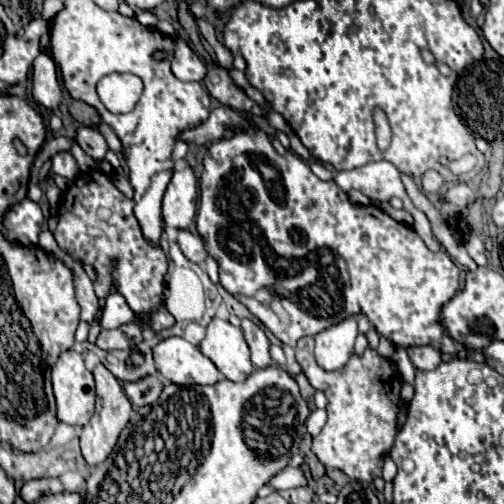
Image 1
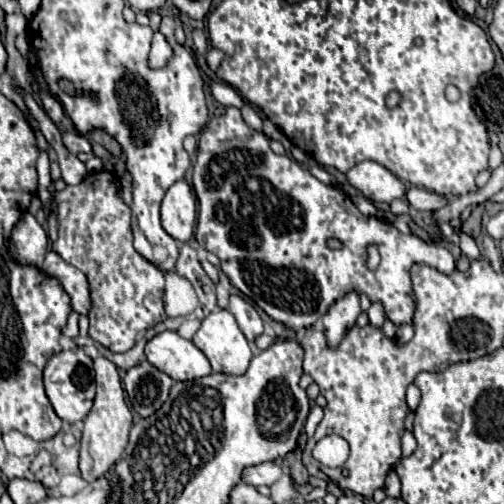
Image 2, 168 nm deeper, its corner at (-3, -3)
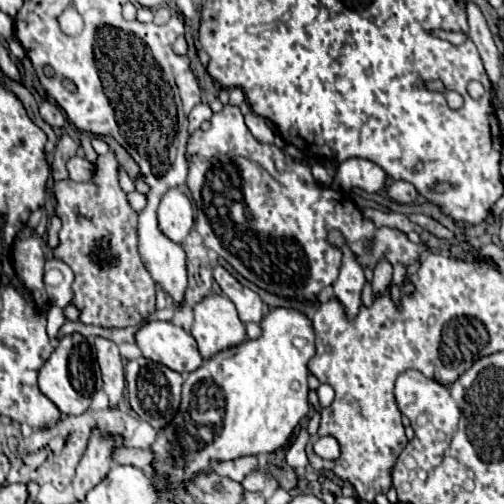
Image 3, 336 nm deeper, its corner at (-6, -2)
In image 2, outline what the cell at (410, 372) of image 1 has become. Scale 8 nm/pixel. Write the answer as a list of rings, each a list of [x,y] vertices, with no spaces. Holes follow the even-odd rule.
[[[410,384],[406,391],[406,402],[410,411],[416,410],[419,405],[420,398],[420,390],[414,384]]]

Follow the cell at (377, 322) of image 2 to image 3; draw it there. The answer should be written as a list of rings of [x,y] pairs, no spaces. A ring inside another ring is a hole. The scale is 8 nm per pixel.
[[[386,259],[382,263],[378,263],[374,267],[374,279],[372,279],[372,289],[376,295],[384,293],[384,289],[390,285],[392,281],[392,265],[386,263]]]

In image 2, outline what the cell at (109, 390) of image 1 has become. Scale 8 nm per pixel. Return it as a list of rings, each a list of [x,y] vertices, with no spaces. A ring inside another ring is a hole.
[[[97,358],[93,361],[93,370],[95,372],[96,396],[93,408],[83,422],[81,460],[79,460],[81,476],[87,482],[101,478],[121,458],[121,454],[127,446],[127,440],[129,440],[129,428],[131,428],[131,418],[133,418],[129,406],[125,404],[125,392],[121,388],[121,378],[117,374],[115,364],[109,362],[107,358]]]

